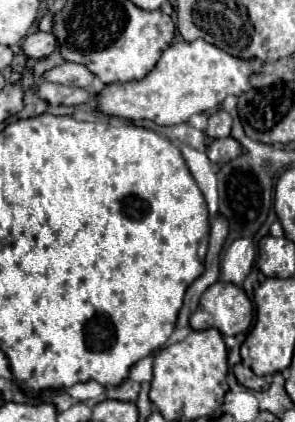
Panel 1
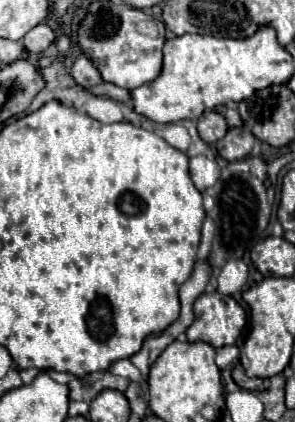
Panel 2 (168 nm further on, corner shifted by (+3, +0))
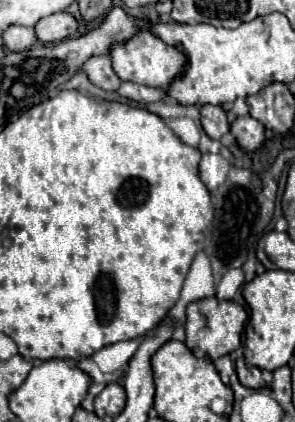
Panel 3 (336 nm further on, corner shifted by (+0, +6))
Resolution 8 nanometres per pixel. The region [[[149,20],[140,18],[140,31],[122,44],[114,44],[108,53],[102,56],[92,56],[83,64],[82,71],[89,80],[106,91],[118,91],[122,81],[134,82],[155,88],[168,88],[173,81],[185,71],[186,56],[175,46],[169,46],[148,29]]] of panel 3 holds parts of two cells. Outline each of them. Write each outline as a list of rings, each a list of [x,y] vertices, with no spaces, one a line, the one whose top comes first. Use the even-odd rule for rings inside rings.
[[[141,17],[140,31],[133,36],[132,40],[122,44],[114,44],[108,50],[113,71],[121,81],[167,89],[181,73],[184,73],[186,56],[175,46],[169,46],[166,42],[162,42],[160,38],[156,38],[148,29],[148,23],[149,20],[144,20],[144,17]]]
[[[109,53],[102,56],[92,56],[83,64],[82,71],[87,74],[89,80],[106,91],[118,91],[122,81],[113,71],[113,65]]]

